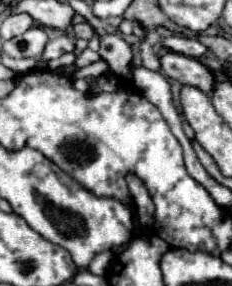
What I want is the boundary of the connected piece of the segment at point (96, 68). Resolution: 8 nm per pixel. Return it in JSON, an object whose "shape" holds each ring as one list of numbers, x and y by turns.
{"shape":[[99,59,99,61,95,61,95,63,91,63,91,65,87,65,87,67,81,67,81,69,77,69,71,77,73,79,87,79,87,77,101,77,101,75,105,75,105,73,109,73,111,71,111,67,109,67,109,63,105,61,105,59]]}

